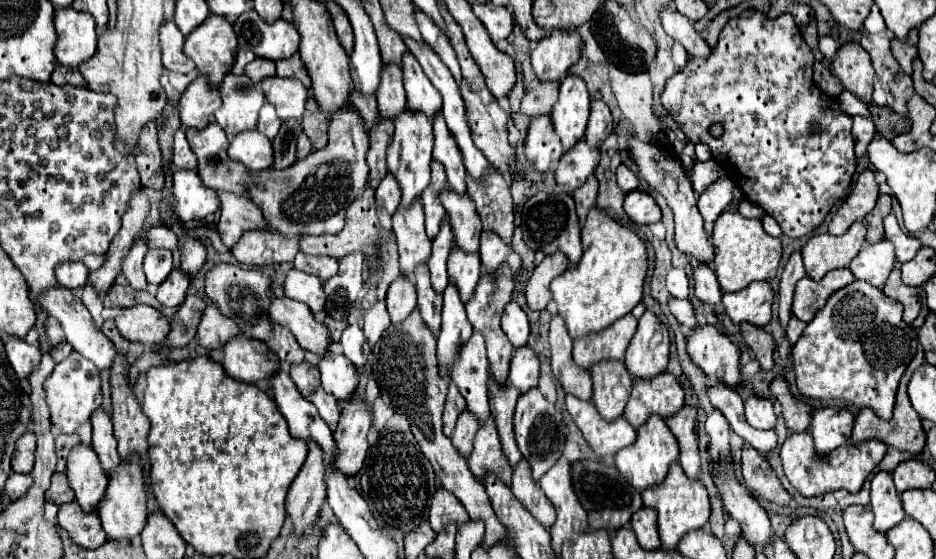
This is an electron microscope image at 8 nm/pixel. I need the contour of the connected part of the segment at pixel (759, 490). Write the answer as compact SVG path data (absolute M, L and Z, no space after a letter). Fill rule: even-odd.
M743 447L741 471L743 471L745 487L751 489L757 497L763 497L765 501L771 501L775 505L785 505L785 507L791 503L789 493L781 487L767 459L753 447Z

